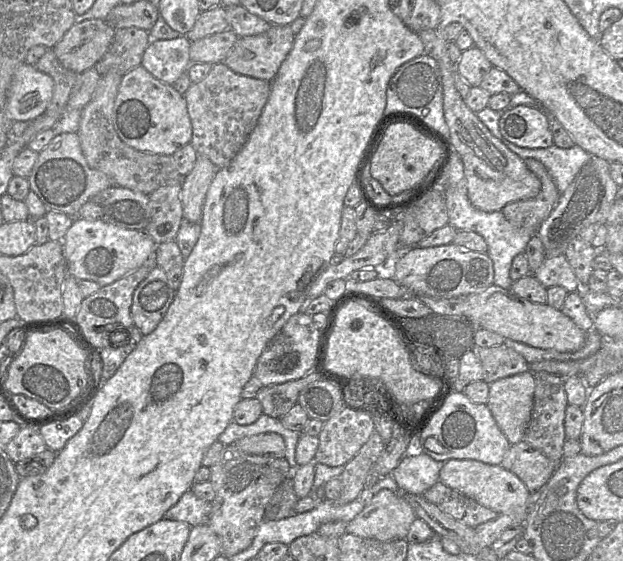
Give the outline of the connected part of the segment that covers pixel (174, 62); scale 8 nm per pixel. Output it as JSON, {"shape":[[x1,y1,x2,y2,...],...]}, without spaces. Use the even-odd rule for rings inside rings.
{"shape":[[185,36,173,40,151,40,141,65,159,81,173,85,191,65,191,42]]}

